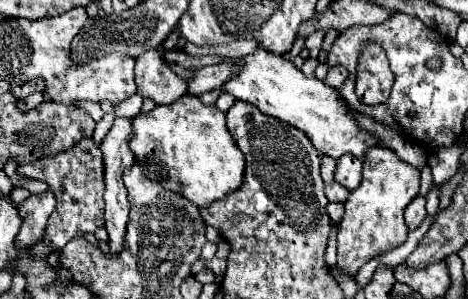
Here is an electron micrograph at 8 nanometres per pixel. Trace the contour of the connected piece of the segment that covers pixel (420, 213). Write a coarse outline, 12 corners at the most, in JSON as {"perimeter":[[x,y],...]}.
{"perimeter":[[416,197],[406,207],[406,225],[418,229],[426,219],[426,199]]}

